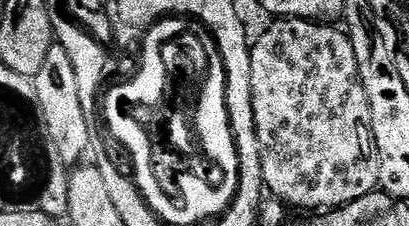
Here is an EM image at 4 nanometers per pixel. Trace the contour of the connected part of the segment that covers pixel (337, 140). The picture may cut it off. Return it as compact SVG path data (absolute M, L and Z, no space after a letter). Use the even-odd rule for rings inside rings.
M278 18L273 23L274 25L258 41L253 41L250 49L254 121L260 142L262 182L265 191L271 197L281 200L291 209L318 208L314 210L329 210L342 208L348 202L356 202L356 198L364 198L369 192L375 191L379 187L378 179L380 178L380 158L377 154L377 143L373 140L372 117L369 114L368 97L364 92L364 86L361 85L360 74L357 72L356 54L353 53L352 42L341 27L331 26L326 22L315 22L305 18Z

